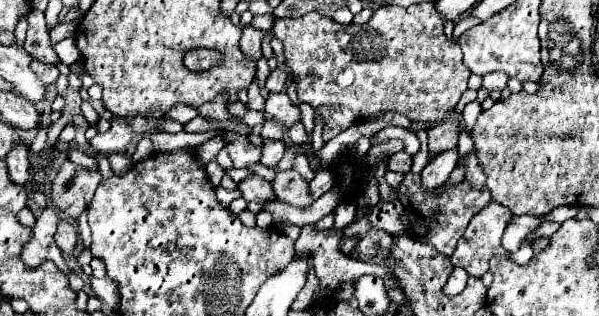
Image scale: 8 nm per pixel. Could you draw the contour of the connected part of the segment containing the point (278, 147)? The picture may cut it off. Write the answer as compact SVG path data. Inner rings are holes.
M266 140L262 146L262 164L268 168L276 168L284 154L284 142L282 140Z

